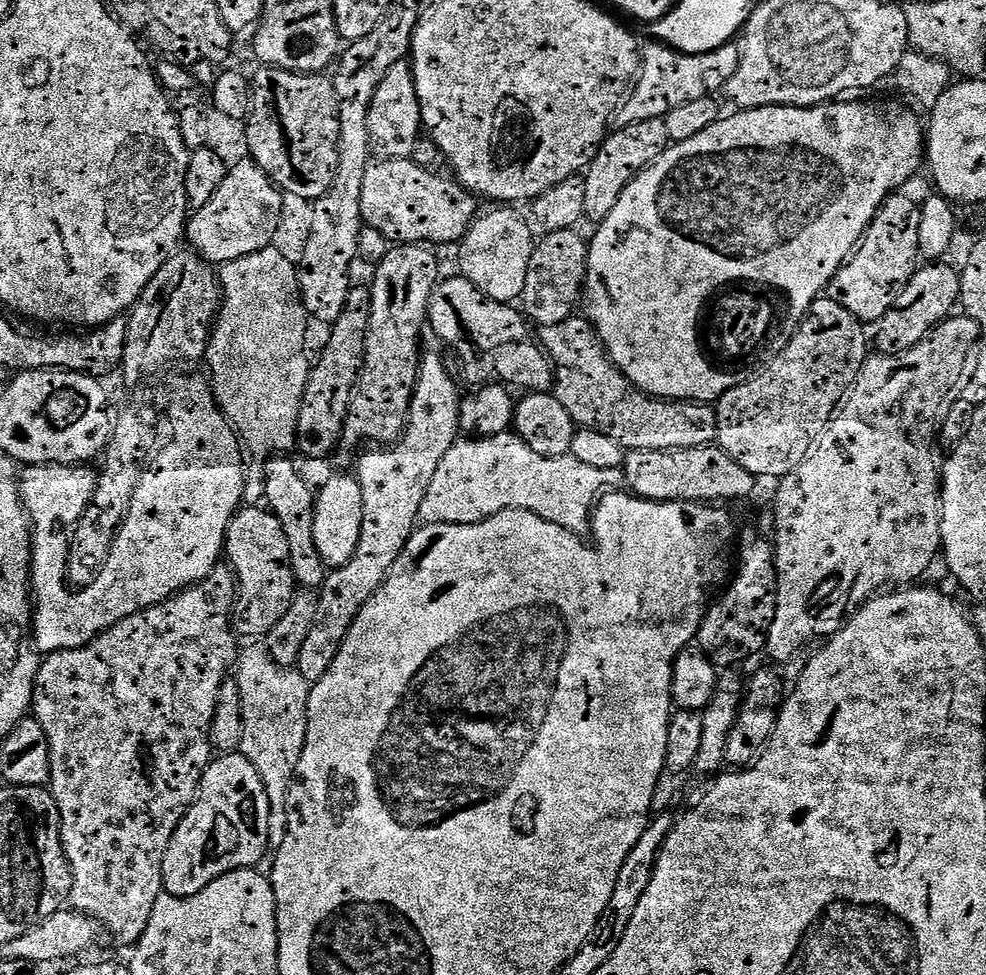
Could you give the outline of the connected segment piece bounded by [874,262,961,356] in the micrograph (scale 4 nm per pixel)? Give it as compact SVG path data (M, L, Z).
M932 262L917 269L910 282L896 296L894 306L877 321L874 346L881 355L900 354L912 349L953 313L960 298L960 272L946 264L948 263Z

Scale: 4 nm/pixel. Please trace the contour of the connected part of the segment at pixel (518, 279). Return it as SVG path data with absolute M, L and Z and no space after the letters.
M506 206L501 209L486 215L483 213L473 221L467 235L458 246L458 249L460 248L458 270L488 297L494 298L495 301L513 303L523 295L526 270L529 269L536 240L534 235L532 236L531 223L526 218L525 221L515 209Z

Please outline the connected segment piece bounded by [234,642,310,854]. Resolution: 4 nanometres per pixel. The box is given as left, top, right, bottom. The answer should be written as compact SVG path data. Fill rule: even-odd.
M252 642L249 648L241 647L234 665L234 679L241 692L242 736L238 749L239 755L245 756L258 770L258 778L262 778L262 786L266 786L266 798L270 802L270 830L268 831L269 853L276 853L286 842L288 829L288 787L292 777L296 775L296 767L302 758L302 750L308 733L308 694L310 681L302 678L295 667L284 667L271 657L265 645Z

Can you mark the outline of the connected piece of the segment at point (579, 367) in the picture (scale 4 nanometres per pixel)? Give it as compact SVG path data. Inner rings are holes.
M573 314L566 322L558 322L554 326L541 327L538 332L538 343L544 349L548 359L552 361L554 394L558 398L558 402L562 402L562 406L566 406L567 412L570 413L570 418L577 426L596 430L602 435L612 438L614 442L620 444L625 450L666 450L669 452L670 450L678 450L679 448L697 448L698 446L712 446L716 444L718 418L716 417L716 409L711 403L689 402L686 400L661 400L658 396L650 396L640 388L635 388L626 378L626 374L622 374L622 370L618 370L618 366L608 356L602 338L596 333L596 327L592 324L591 320L585 318L583 315Z

